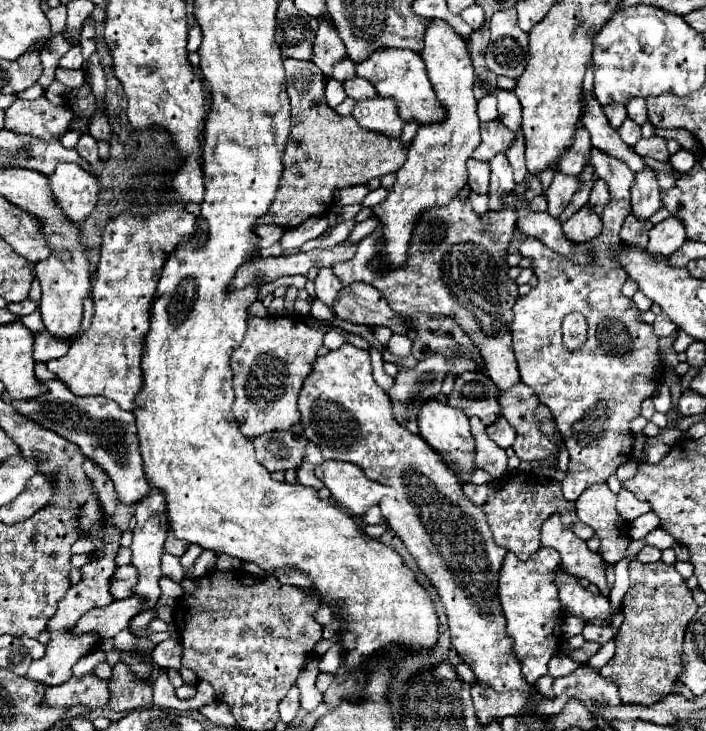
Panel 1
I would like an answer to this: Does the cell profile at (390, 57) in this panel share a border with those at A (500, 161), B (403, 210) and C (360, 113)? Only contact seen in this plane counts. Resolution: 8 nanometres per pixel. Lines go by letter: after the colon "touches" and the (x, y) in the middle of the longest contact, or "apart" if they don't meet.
A: apart
B: touches (434, 93)
C: touches (395, 105)

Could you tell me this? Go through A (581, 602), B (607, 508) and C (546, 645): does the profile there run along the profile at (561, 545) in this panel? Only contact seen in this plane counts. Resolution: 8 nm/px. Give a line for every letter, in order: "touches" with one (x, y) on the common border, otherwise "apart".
A: touches (569, 574)
B: touches (601, 558)
C: touches (556, 552)

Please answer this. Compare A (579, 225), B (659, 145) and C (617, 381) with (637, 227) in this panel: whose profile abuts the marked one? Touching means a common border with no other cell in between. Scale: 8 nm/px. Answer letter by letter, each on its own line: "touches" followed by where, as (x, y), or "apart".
A: apart
B: apart
C: touches (621, 226)

